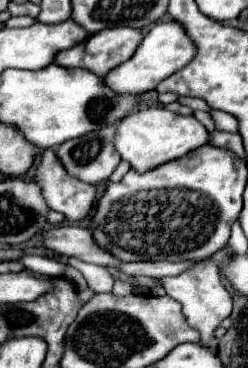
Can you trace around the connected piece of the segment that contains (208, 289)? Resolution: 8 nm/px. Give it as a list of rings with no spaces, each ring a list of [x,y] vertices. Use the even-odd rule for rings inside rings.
[[[214,258],[202,260],[200,264],[194,264],[192,268],[184,270],[178,276],[168,276],[168,278],[160,278],[160,280],[152,280],[152,278],[132,278],[130,280],[136,286],[146,286],[146,288],[154,288],[154,286],[162,286],[166,290],[166,294],[174,300],[178,300],[182,304],[184,316],[190,324],[190,328],[198,330],[200,334],[200,344],[210,348],[212,340],[214,340],[214,330],[220,326],[220,322],[224,318],[230,316],[232,312],[232,296],[228,294],[228,290],[222,286],[222,278],[218,272],[218,266],[214,262]]]

